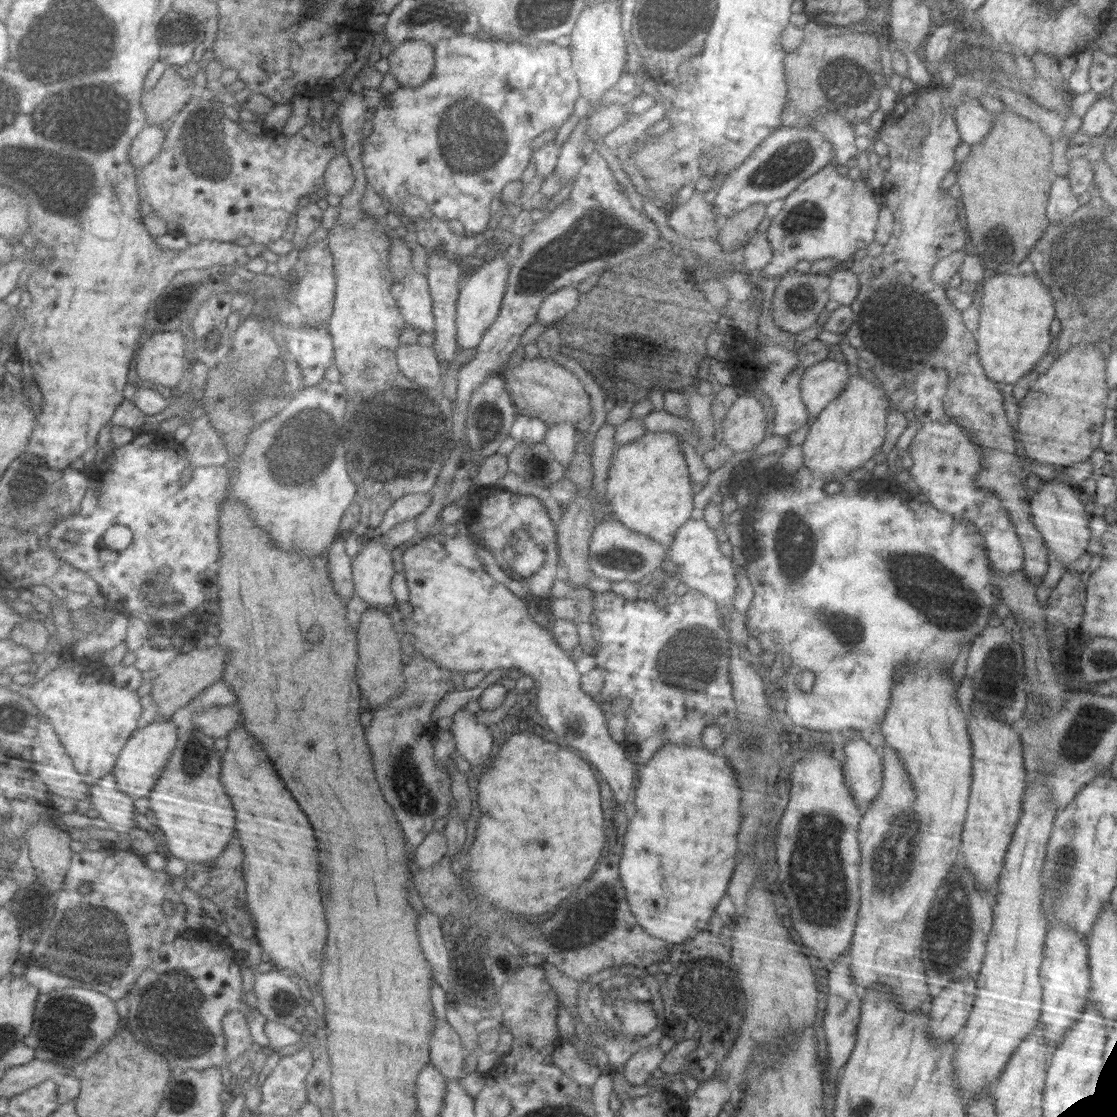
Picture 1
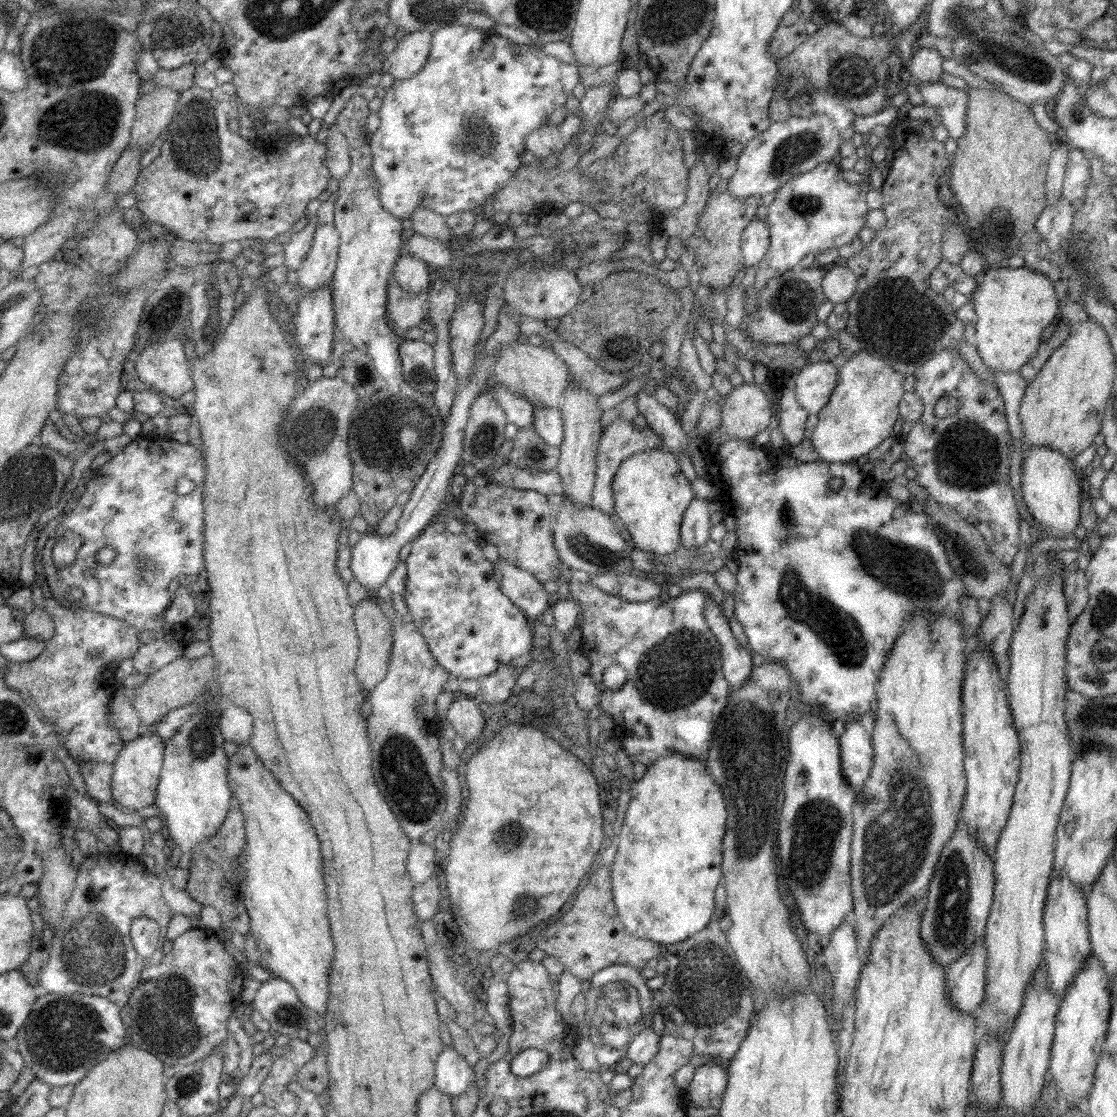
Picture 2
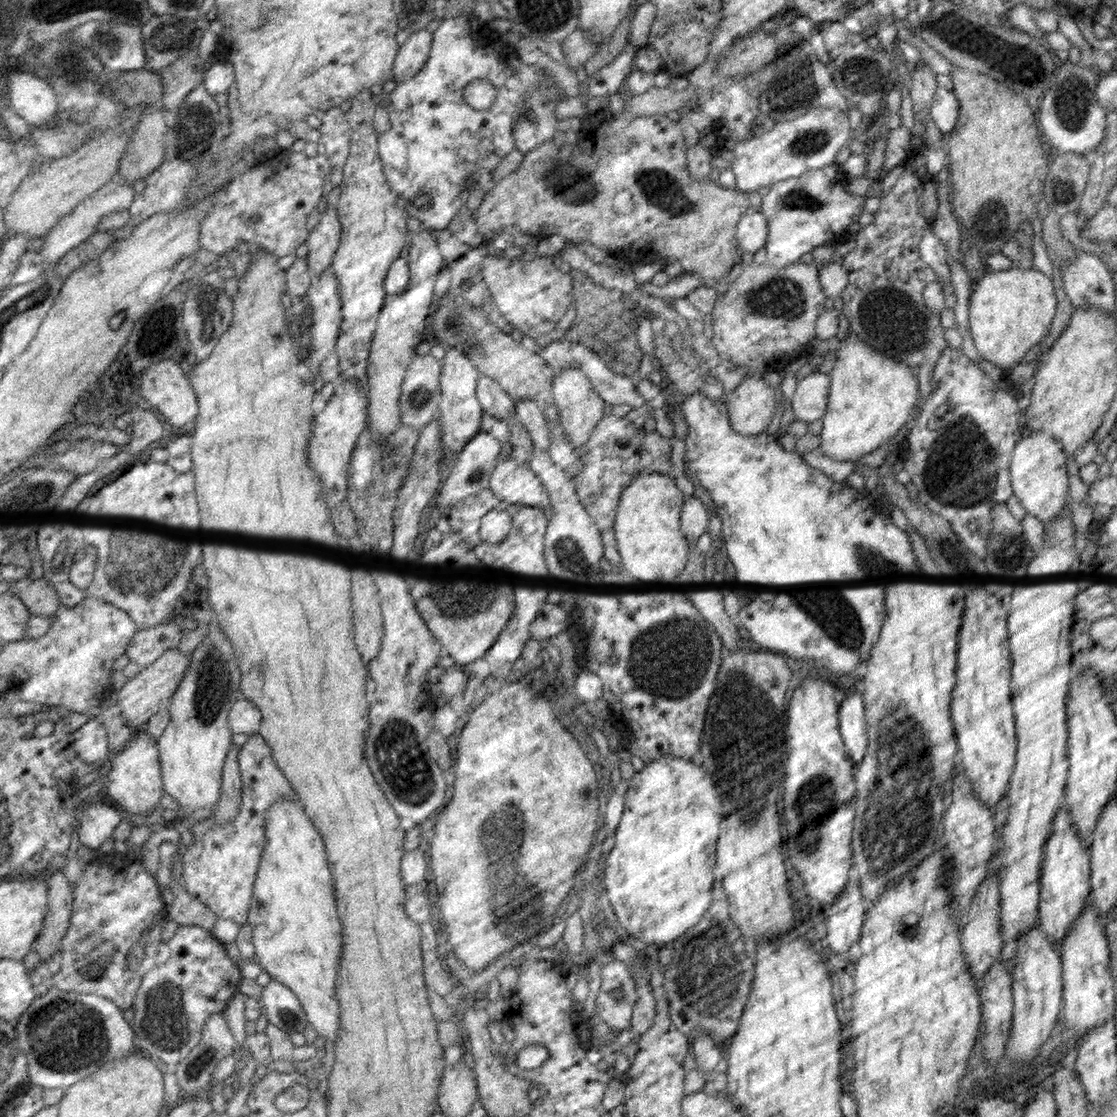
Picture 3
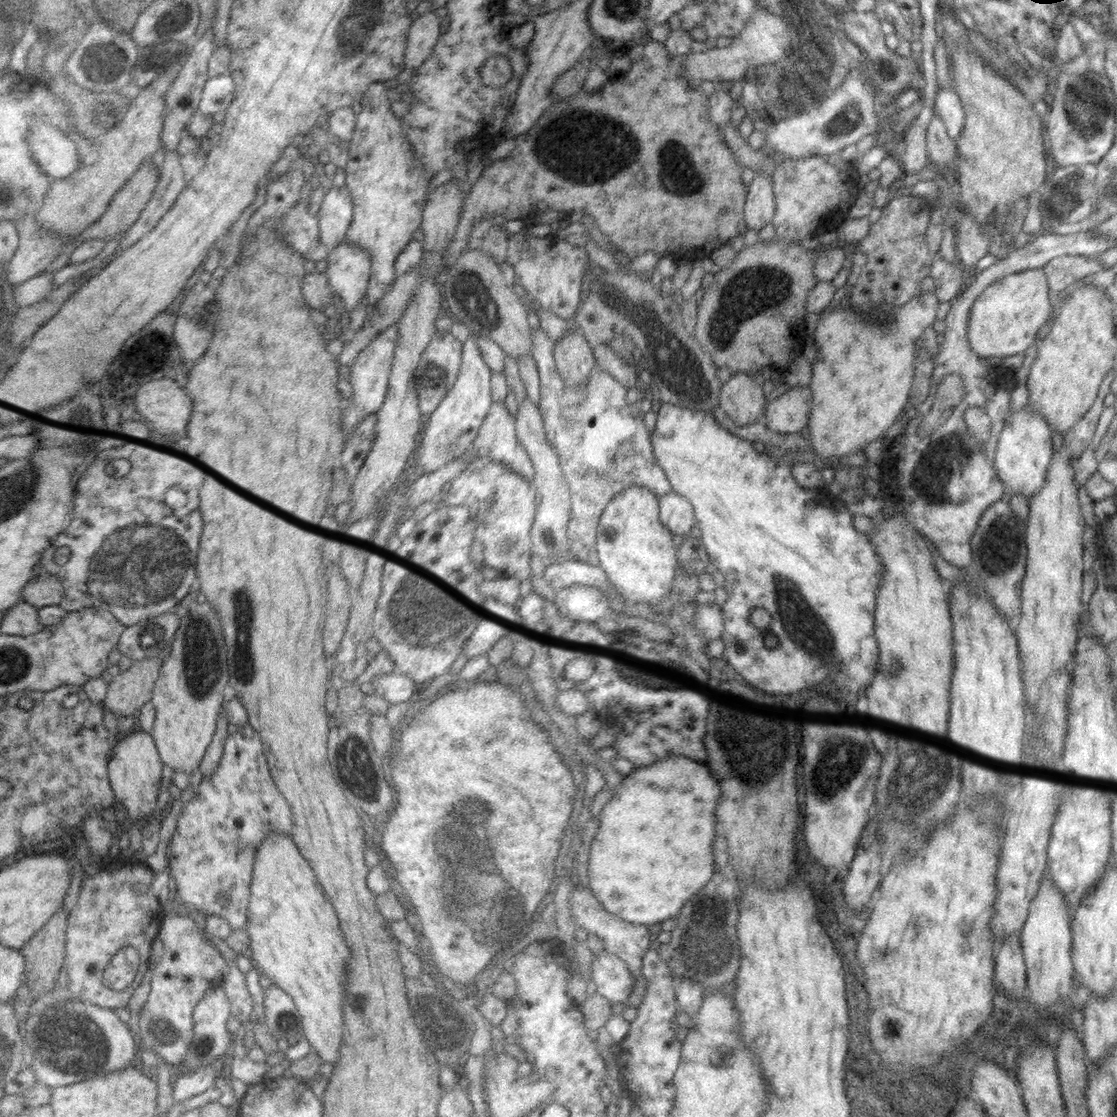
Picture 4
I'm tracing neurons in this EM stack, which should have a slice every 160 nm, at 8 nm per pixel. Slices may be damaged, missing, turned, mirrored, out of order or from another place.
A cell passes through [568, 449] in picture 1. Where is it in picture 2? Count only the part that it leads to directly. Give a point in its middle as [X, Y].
[548, 423]

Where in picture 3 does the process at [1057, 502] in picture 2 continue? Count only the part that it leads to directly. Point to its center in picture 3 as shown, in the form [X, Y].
[1038, 477]

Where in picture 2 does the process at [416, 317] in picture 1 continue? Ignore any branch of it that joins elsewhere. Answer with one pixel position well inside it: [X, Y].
[414, 276]

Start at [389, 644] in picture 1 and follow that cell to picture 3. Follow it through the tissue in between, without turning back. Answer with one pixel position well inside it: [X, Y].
[366, 603]

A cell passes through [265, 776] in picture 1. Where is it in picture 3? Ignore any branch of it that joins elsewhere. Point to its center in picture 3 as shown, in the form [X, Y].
[296, 938]

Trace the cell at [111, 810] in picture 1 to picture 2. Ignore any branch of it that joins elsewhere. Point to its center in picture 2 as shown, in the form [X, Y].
[98, 775]

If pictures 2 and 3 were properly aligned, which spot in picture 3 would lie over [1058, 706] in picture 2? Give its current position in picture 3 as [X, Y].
[1059, 691]

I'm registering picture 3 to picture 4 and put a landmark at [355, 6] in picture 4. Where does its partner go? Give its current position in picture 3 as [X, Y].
[352, 10]

